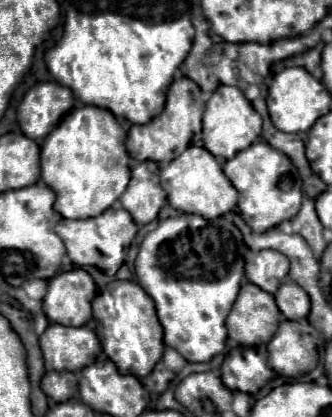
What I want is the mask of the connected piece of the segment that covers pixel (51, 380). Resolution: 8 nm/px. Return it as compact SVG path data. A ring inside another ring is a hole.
M47 371L41 389L53 401L69 401L77 393L77 377L71 371Z

